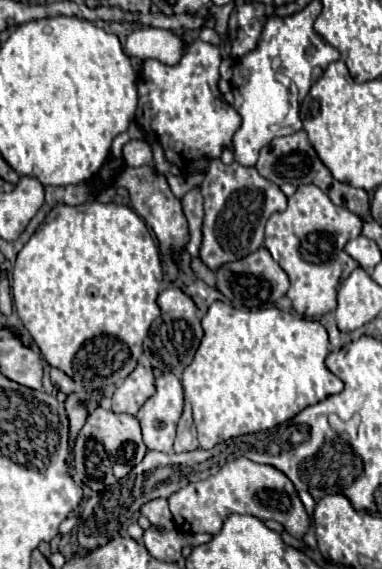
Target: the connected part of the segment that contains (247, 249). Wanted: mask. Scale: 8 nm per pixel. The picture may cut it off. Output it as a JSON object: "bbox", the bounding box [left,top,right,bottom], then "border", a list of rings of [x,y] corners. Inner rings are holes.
{"bbox":[200,158,286,272],"border":[[[220,158],[210,162],[200,190],[204,196],[200,260],[214,272],[224,262],[234,262],[256,252],[264,242],[266,220],[286,208],[286,196],[274,182],[268,182],[254,168],[240,166],[238,162],[226,166]]]}

